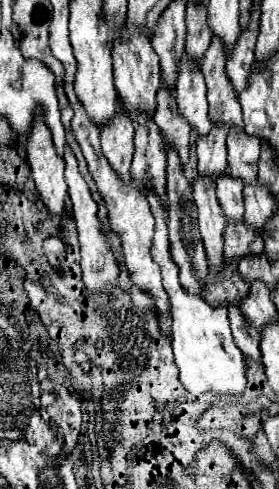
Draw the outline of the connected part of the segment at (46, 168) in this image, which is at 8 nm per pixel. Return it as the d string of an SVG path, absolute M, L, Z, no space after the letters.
M36 117L34 131L28 137L28 163L40 193L50 215L62 215L66 209L68 185L64 181L64 159L56 155L52 147L50 131L44 127L40 117Z

